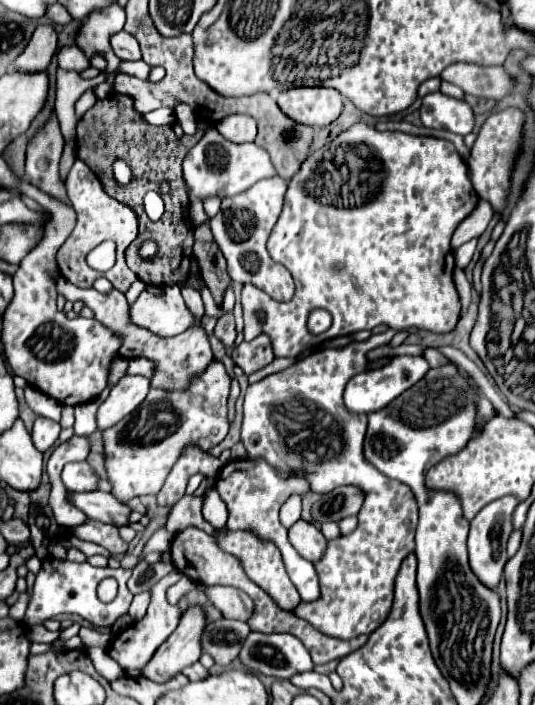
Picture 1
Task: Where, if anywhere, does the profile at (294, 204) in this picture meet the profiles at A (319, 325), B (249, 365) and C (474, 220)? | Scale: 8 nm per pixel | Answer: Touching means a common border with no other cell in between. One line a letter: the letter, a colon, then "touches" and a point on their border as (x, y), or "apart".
A: touches (326, 329)
B: touches (269, 339)
C: touches (459, 224)

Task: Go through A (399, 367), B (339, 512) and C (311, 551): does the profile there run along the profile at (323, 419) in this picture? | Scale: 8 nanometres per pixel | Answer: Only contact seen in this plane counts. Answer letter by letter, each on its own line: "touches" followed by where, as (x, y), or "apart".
A: touches (343, 394)
B: touches (351, 484)
C: touches (324, 552)

